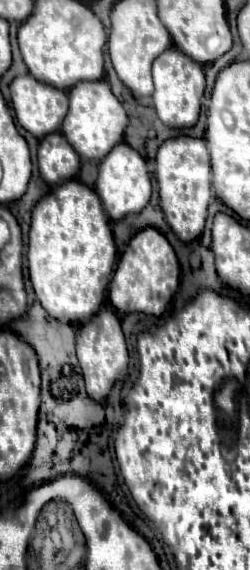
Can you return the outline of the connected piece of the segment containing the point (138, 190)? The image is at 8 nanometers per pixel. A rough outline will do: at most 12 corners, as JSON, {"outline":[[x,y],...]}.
{"outline":[[125,142],[99,164],[95,192],[115,222],[143,212],[151,178]]}

